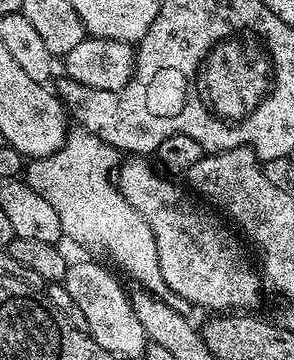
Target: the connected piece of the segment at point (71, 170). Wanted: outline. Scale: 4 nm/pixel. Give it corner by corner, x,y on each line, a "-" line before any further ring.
74,129
66,136
66,144
56,153
43,159
33,160
25,168
24,182
36,189
56,214
60,216
63,236
67,240
75,239
78,243
87,243
98,251
107,251
132,278
137,286
150,295
154,295
164,305
176,309
176,313
189,316
192,305
180,297
164,281
160,273
160,257
156,253
156,237
128,205
128,201
118,190
116,175
120,166
119,152
109,147
100,137
81,129

